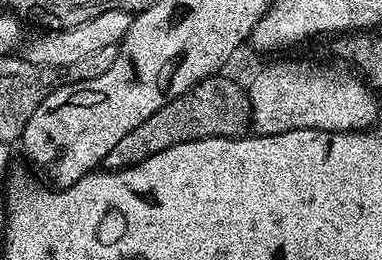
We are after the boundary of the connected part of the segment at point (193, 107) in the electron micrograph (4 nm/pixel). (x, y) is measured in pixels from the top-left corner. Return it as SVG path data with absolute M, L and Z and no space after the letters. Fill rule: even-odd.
M224 74L208 76L198 81L190 90L186 90L186 94L174 98L174 102L166 102L166 106L150 114L146 122L134 126L134 130L125 134L110 150L110 154L106 154L103 167L121 172L124 168L138 166L138 162L154 154L162 154L162 150L178 146L182 142L219 136L239 138L249 131L251 119L252 105L248 102L247 91L241 85L239 88L234 81L227 80Z

